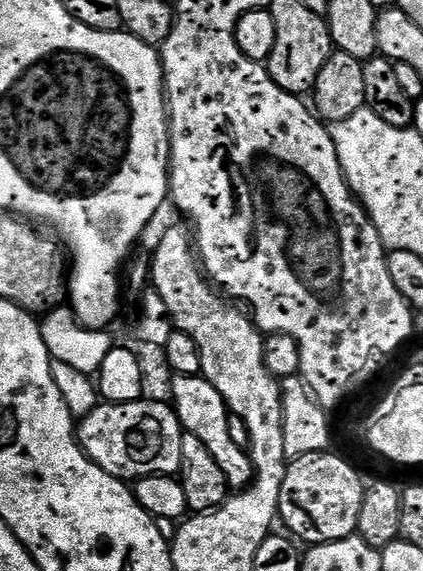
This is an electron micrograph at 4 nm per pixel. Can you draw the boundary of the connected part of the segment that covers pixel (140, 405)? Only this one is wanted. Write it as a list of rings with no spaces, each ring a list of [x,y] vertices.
[[[142,397],[130,403],[98,402],[91,413],[87,413],[79,423],[79,442],[86,455],[116,479],[136,481],[148,475],[176,476],[181,469],[183,457],[183,428],[177,419],[177,412],[168,402],[156,403],[150,397]]]

